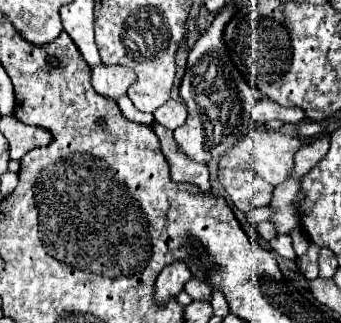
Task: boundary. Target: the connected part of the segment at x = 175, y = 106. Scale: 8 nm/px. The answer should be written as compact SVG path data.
M170 101L170 103L166 103L166 107L158 107L154 111L154 119L158 119L160 125L174 131L176 127L182 127L186 121L186 105Z

